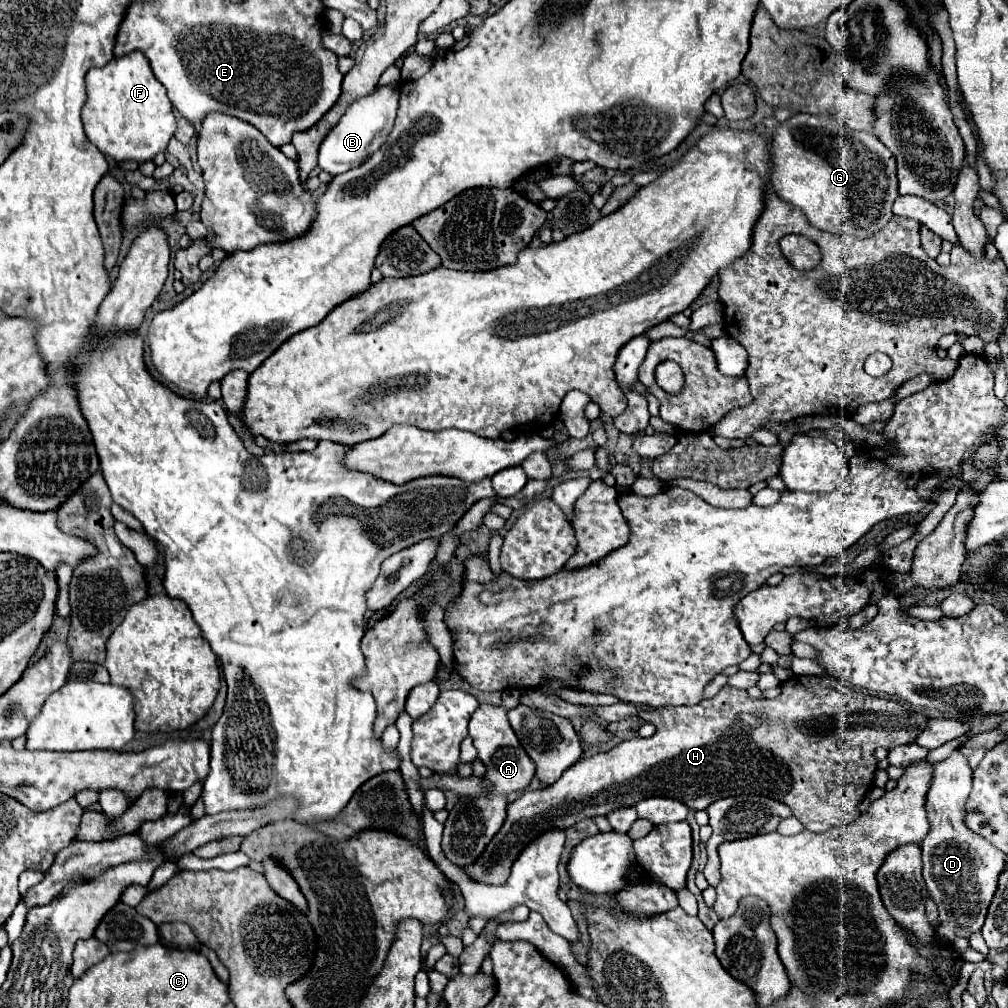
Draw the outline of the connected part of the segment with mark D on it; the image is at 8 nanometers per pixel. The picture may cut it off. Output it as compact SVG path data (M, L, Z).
M955 749L945 761L935 763L935 775L927 793L929 833L923 849L923 879L931 899L939 909L941 925L935 929L939 941L953 943L957 937L971 937L981 931L987 907L997 889L997 877L1005 867L1005 855L985 837L971 833L963 821L963 805L971 793L971 769L967 759Z

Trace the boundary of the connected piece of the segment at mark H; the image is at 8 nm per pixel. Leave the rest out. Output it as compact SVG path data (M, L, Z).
M793 675L791 679L787 679L785 683L781 683L781 695L775 697L775 699L751 699L747 695L747 691L739 691L739 689L733 689L729 685L725 685L713 699L707 699L707 701L701 701L699 705L693 705L693 707L659 707L659 709L653 709L653 711L644 711L642 709L636 709L631 705L623 705L623 703L617 703L613 705L591 707L591 705L571 705L559 697L551 697L551 695L543 695L539 689L533 689L529 691L527 695L521 697L521 703L531 707L531 709L541 709L541 711L549 711L549 713L555 713L555 715L561 715L565 719L571 719L575 715L579 717L587 717L588 714L591 716L598 716L607 722L615 722L626 719L628 716L637 716L641 720L647 723L653 723L657 727L655 735L649 737L649 739L633 739L633 741L623 741L619 747L613 747L611 751L605 751L605 753L597 753L589 759L581 759L577 761L575 765L571 765L571 769L567 769L559 781L555 781L553 785L549 787L543 787L539 791L525 791L519 799L515 799L513 803L509 803L509 809L507 809L507 819L503 823L503 827L495 833L495 837L491 839L491 843L485 847L485 851L477 857L475 863L471 865L465 865L463 871L469 875L469 879L477 881L477 883L485 883L485 885L503 885L511 873L511 865L513 861L519 857L519 853L523 851L523 847L527 847L533 839L537 839L539 835L543 835L547 829L553 831L553 829L569 829L573 827L577 821L583 821L583 819L591 819L591 817L599 817L599 815L609 815L611 811L615 809L623 809L623 807L633 807L637 805L641 799L645 797L669 797L669 799L677 799L677 801L683 801L687 807L691 809L707 809L713 801L717 799L723 799L723 797L731 797L731 795L741 795L741 793L755 793L755 795L765 795L765 797L771 797L775 801L781 801L785 803L793 815L805 825L807 831L813 831L813 833L823 833L827 829L833 829L833 827L839 827L839 825L847 825L851 821L855 821L861 813L857 811L857 805L859 801L865 797L865 793L871 789L873 785L873 769L877 767L877 761L873 759L873 751L877 747L885 747L885 749L891 749L891 747L897 747L897 745L907 745L911 743L919 733L921 729L925 727L925 717L921 713L915 713L915 711L909 711L905 707L889 707L889 699L881 699L881 697L871 697L871 695L865 695L865 693L857 693L853 691L847 683L839 681L837 677L797 677Z

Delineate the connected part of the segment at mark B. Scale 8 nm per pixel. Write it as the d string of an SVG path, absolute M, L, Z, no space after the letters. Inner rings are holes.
M391 83L387 87L375 89L371 95L361 97L353 105L349 105L347 113L339 119L339 125L335 125L321 143L319 167L335 177L353 167L363 165L387 141L387 135L395 123L397 101L399 101L399 89L397 83Z

